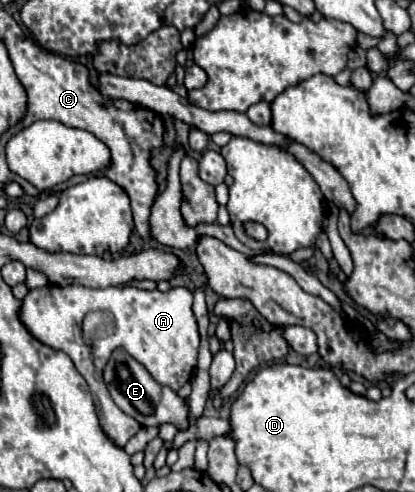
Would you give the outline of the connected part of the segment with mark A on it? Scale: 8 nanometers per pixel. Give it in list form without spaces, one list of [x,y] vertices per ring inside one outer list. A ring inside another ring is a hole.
[[[44,286],[28,290],[24,298],[24,306],[20,312],[22,322],[30,330],[34,338],[40,342],[62,350],[72,356],[76,370],[84,376],[92,390],[94,404],[98,406],[98,418],[106,436],[116,444],[124,446],[142,426],[128,418],[114,402],[103,380],[103,370],[114,352],[114,348],[130,350],[130,356],[146,366],[146,370],[154,376],[156,382],[178,390],[188,382],[196,368],[198,358],[198,324],[192,314],[192,292],[186,288],[172,288],[168,292],[148,292],[132,286],[120,288],[84,288],[84,286]],[[90,310],[110,312],[116,320],[116,332],[108,338],[98,340],[98,370],[92,358],[94,342],[86,342],[82,338],[82,318]]]

